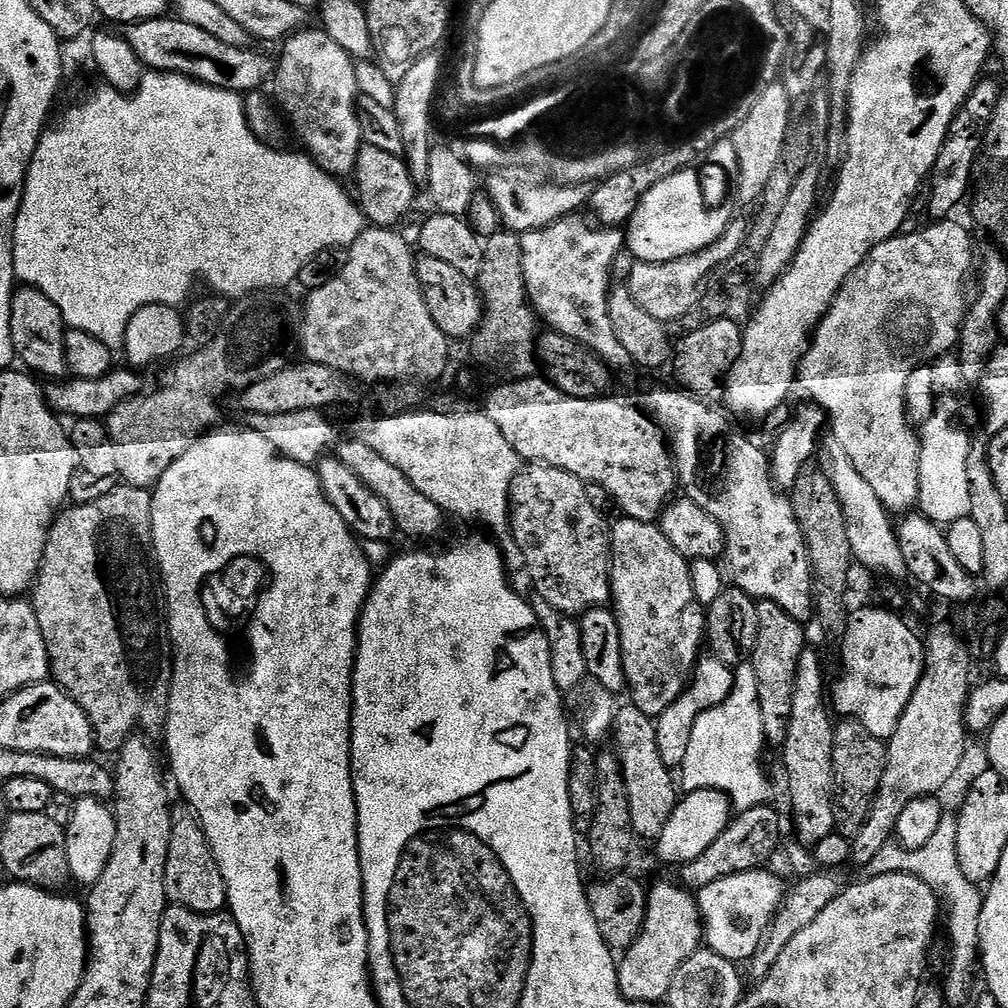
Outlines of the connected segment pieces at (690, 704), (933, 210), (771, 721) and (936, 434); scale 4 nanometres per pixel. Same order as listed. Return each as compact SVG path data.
M704 654L696 661L691 681L682 695L677 698L660 716L655 717L654 723L657 732L658 754L668 769L676 770L683 765L690 750L690 738L694 734L694 724L702 714L712 707L725 703L735 678L733 669L724 665L714 655Z
M981 78L977 80L976 85L972 87L972 92L966 98L966 102L958 110L958 114L954 114L954 118L950 122L950 130L946 130L946 140L942 142L942 146L938 150L938 158L932 167L932 175L930 177L930 185L932 189L928 192L928 212L932 215L933 221L939 222L953 215L956 204L960 204L969 195L968 187L972 184L972 171L976 168L976 159L981 159L982 149L984 147L984 131L992 117L992 108L998 106L1002 95L1000 84L996 80L987 80Z
M758 600L757 640L750 657L750 676L757 682L757 700L762 714L764 739L769 745L783 746L790 726L790 706L794 706L794 686L798 674L798 662L803 654L805 625L786 610L769 600Z
M941 399L929 421L919 429L920 483L919 511L937 526L947 526L970 514L970 486L966 483L966 458L973 441L956 425L956 408Z

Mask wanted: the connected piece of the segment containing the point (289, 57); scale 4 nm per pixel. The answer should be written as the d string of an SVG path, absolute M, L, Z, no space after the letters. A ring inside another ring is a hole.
M312 31L295 32L283 41L280 60L278 56L274 68L274 104L282 116L284 111L293 134L308 151L305 152L307 159L333 178L351 177L356 170L356 155L362 147L356 64L325 32Z

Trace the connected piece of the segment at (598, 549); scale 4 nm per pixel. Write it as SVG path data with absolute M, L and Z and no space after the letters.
M531 464L521 467L509 496L509 516L512 537L520 552L526 574L543 603L565 614L583 614L589 608L602 608L612 598L610 536L605 524L590 502L587 487L576 475L546 467L544 464Z

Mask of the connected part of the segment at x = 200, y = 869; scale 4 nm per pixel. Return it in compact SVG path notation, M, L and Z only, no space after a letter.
M195 818L173 819L164 867L164 892L173 905L201 914L219 913L228 903L228 887L224 885L206 834L200 828L199 820Z

